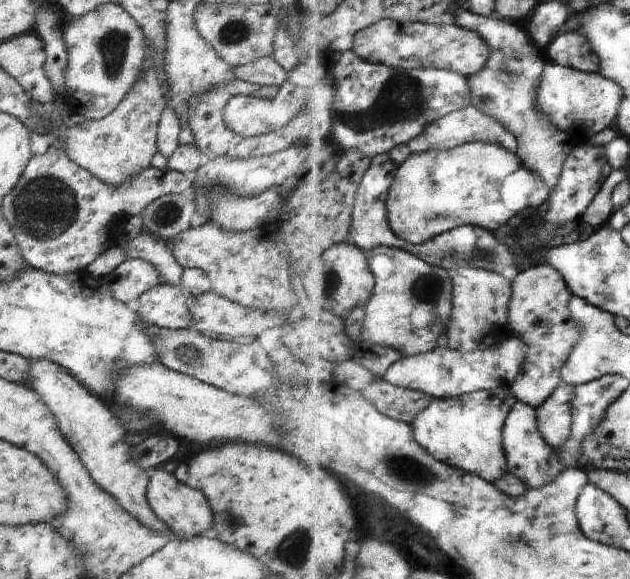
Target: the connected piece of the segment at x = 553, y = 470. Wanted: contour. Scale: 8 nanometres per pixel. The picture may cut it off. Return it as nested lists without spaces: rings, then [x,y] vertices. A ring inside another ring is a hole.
[[[524,401],[516,403],[504,429],[504,451],[508,455],[510,472],[515,473],[532,489],[542,489],[554,483],[564,473],[564,463],[556,457],[556,448],[546,441],[538,418],[538,408]]]

